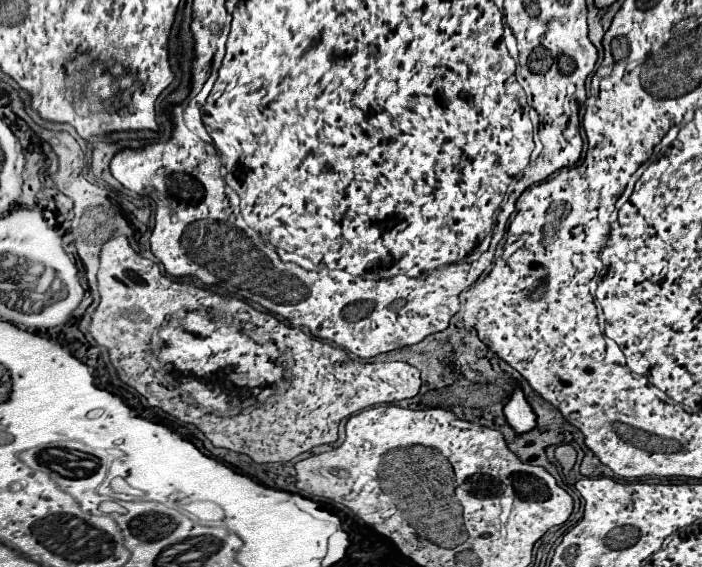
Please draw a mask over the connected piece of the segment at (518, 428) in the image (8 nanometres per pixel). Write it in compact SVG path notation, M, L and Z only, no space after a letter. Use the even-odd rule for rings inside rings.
M513 382L513 390L509 394L507 404L503 406L503 414L505 414L507 424L511 426L511 430L517 436L521 436L521 434L525 434L537 426L537 416L535 416L531 404L527 402L519 382Z

